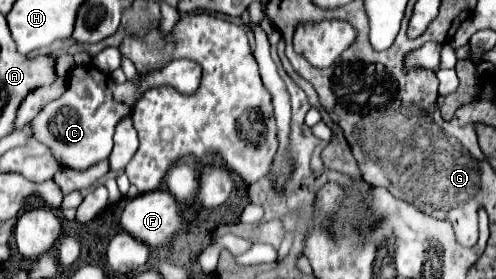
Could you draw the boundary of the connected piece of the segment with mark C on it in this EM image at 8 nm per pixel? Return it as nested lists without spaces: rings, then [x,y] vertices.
[[[169,60],[163,68],[137,74],[137,80],[127,80],[125,84],[117,84],[115,80],[111,80],[111,76],[103,74],[95,66],[75,66],[69,76],[69,86],[65,94],[49,102],[31,122],[31,128],[35,138],[49,146],[63,166],[73,170],[85,170],[101,160],[107,160],[113,148],[115,126],[123,118],[131,116],[135,104],[149,88],[171,84],[183,94],[193,94],[193,90],[197,90],[199,80],[201,68],[191,60]]]

